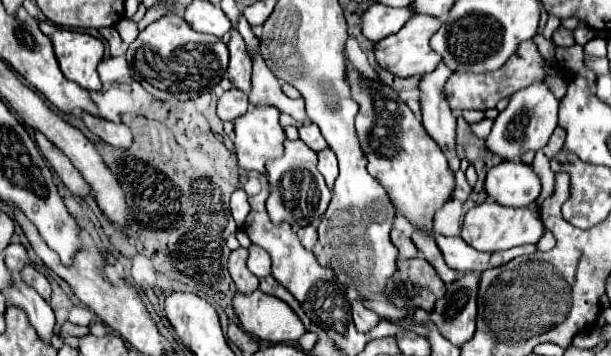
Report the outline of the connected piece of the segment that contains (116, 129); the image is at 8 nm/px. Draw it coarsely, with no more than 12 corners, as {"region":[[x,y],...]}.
{"region":[[90,113],[82,121],[94,135],[114,147],[128,147],[132,133]]}

